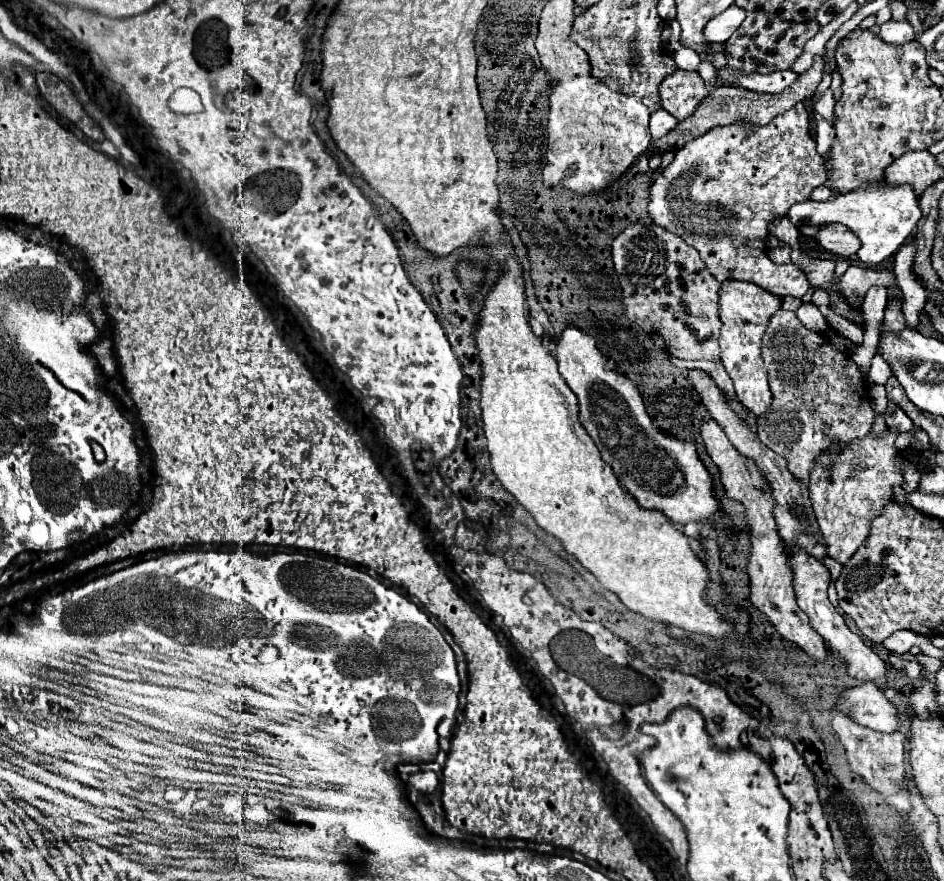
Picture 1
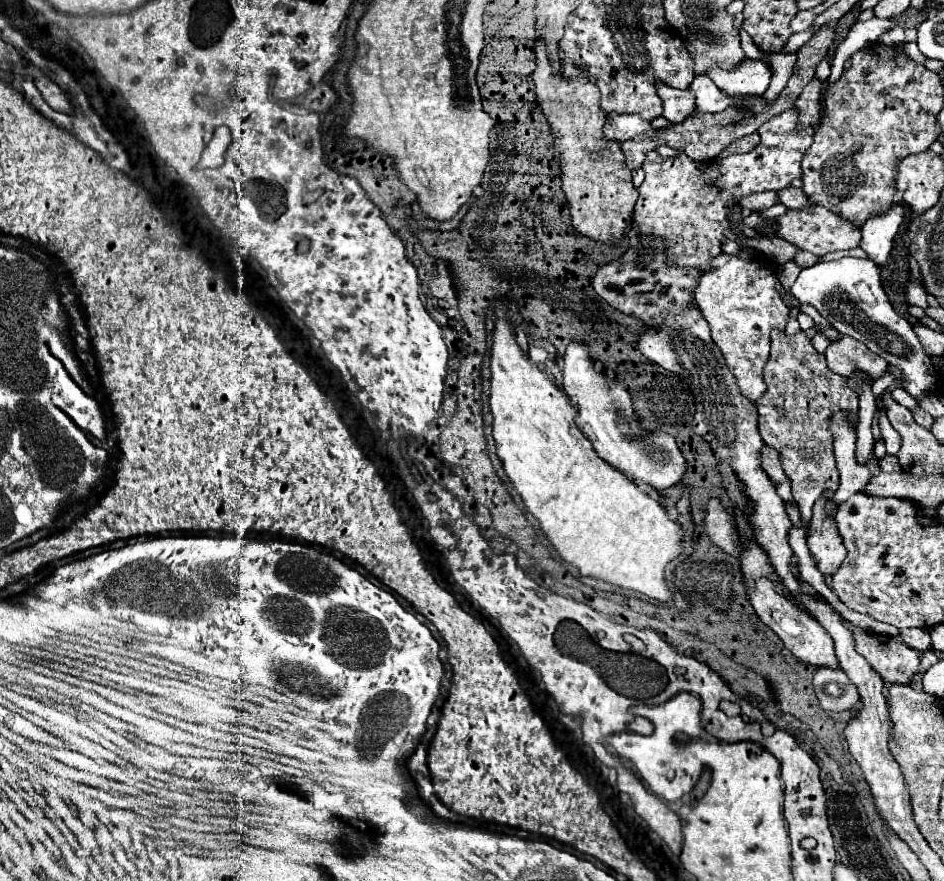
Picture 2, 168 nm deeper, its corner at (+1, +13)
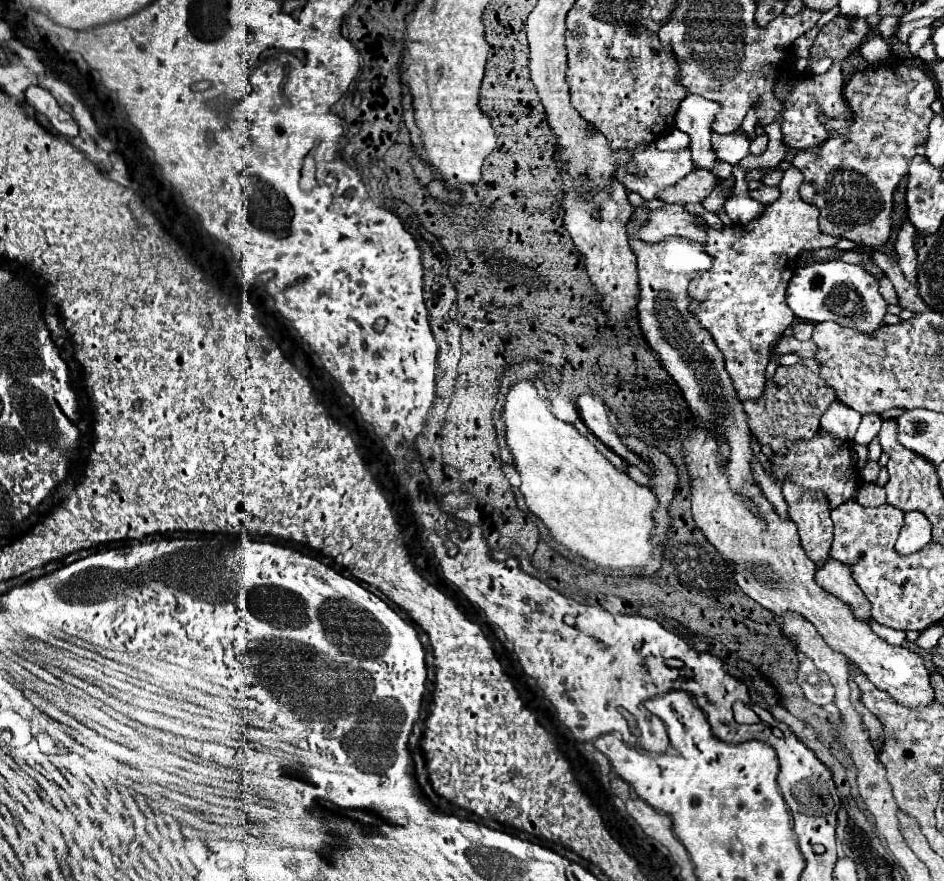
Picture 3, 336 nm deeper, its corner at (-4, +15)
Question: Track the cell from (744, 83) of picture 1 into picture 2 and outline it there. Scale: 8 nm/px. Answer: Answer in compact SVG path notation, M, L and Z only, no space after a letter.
M741 59L735 67L723 69L713 65L709 69L713 83L729 95L763 95L773 77L771 65L761 59Z

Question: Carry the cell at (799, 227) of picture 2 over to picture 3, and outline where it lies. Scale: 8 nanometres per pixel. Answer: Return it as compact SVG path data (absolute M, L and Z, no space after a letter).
M796 167L786 169L778 185L778 201L766 205L766 211L750 223L732 223L714 229L706 221L698 223L698 215L688 213L686 203L674 203L650 211L644 221L646 225L636 231L636 239L650 245L672 235L698 241L712 257L712 267L688 287L688 311L722 351L726 371L740 401L764 393L764 369L770 363L770 347L776 345L774 341L778 341L794 321L794 313L786 303L786 285L794 275L796 255L804 249L832 247L838 243L838 239L820 233L818 207L800 199L800 183L802 173Z

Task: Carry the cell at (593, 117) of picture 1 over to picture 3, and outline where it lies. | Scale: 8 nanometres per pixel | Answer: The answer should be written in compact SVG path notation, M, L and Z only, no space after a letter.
M674 129L668 135L660 137L655 143L660 151L682 151L690 147L690 137L684 131Z

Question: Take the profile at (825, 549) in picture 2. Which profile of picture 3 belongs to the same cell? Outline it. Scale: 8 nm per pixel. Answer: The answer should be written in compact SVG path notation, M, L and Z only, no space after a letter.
M828 559L828 563L816 571L816 581L822 589L826 589L828 593L836 595L840 601L850 605L856 619L870 623L870 619L872 619L870 601L860 591L860 587L856 585L856 581L850 575L850 569L846 569L846 565Z

